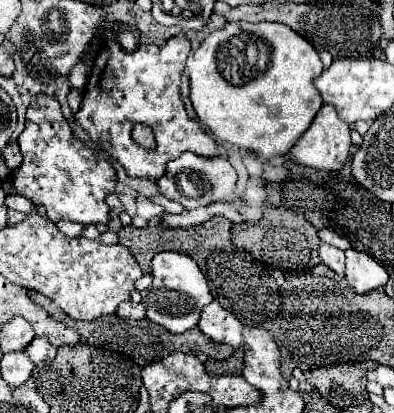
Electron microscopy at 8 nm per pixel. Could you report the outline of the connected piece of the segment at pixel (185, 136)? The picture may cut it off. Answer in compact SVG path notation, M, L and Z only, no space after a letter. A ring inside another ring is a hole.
M105 31L105 47L101 51L101 61L105 61L105 67L99 77L89 81L81 109L75 113L75 121L85 129L91 141L103 147L111 159L121 163L131 177L157 181L165 173L165 165L185 151L207 159L227 155L223 145L219 153L217 141L201 127L199 121L191 119L185 111L181 99L181 75L189 51L189 39L179 33L163 47L139 45L135 51L127 53L119 47L115 35ZM135 123L147 123L153 129L157 143L155 149L145 149L133 141L131 131Z

